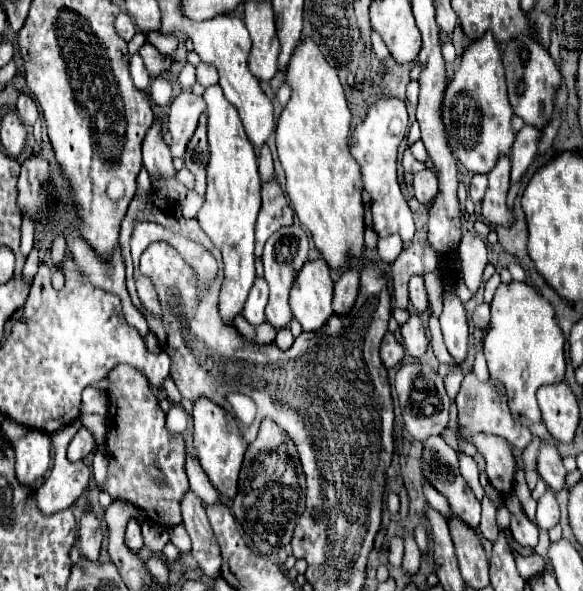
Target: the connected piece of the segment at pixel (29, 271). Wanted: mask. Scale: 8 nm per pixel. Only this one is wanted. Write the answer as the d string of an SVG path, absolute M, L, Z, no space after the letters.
M34 241L33 249L27 257L23 268L23 277L25 283L31 285L35 274L39 268L39 249L38 242Z

